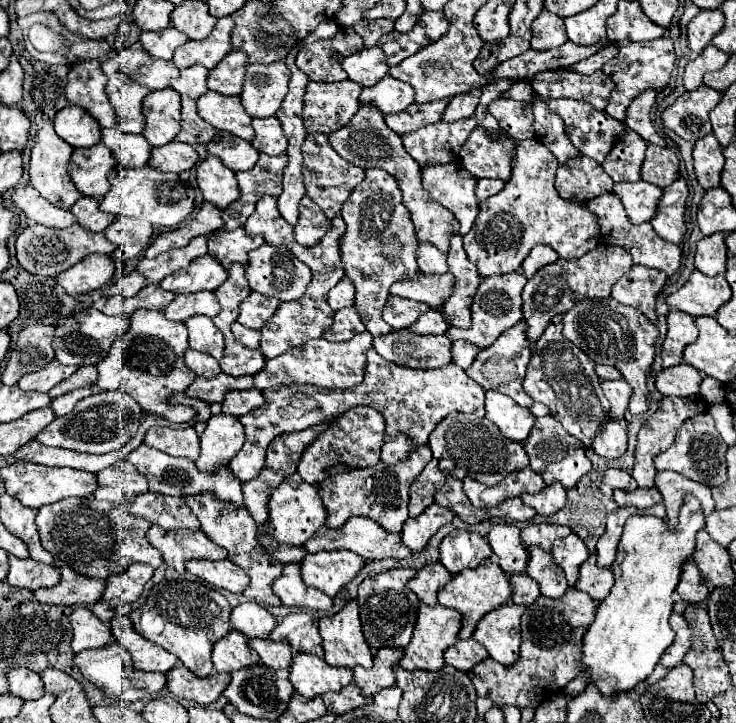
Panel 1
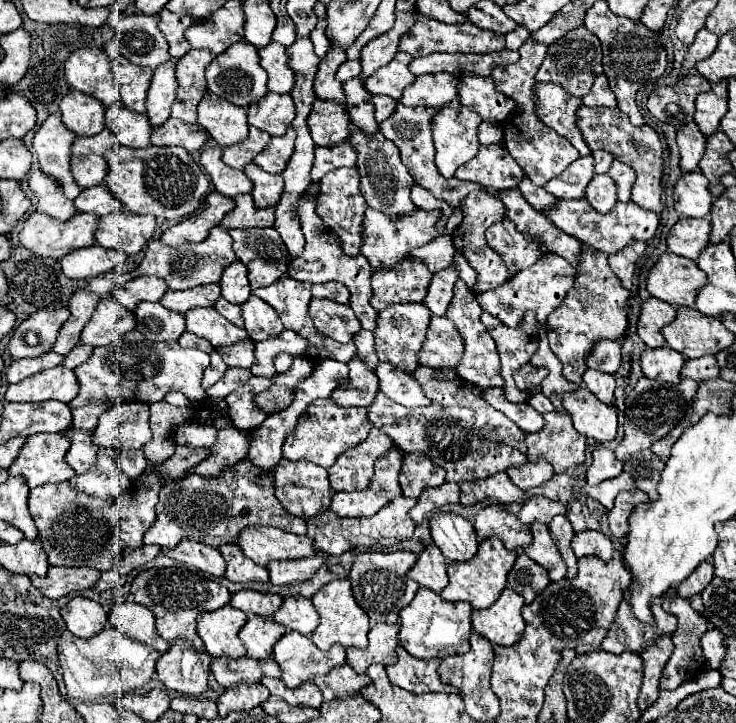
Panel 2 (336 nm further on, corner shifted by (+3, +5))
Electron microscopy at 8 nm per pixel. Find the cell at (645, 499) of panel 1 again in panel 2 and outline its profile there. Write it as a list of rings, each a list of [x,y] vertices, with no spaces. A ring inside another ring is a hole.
[[[621,472],[619,476],[609,478],[609,480],[597,484],[597,486],[589,486],[589,484],[585,486],[585,492],[587,492],[593,500],[597,500],[599,504],[603,504],[607,510],[613,508],[615,496],[617,496],[619,492],[623,492],[623,490],[637,490],[633,478],[631,478],[627,472]]]

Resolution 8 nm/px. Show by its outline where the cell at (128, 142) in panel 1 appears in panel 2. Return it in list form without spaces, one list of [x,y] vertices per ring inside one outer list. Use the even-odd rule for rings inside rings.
[[[115,104],[107,110],[105,124],[115,134],[117,142],[131,146],[131,148],[149,146],[151,124],[147,120],[147,114],[137,114],[133,110],[125,108],[123,104]]]

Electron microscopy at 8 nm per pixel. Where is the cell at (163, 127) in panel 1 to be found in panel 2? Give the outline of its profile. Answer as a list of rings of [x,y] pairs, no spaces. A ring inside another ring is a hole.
[[[169,58],[165,66],[159,66],[153,74],[147,92],[147,116],[153,126],[161,126],[171,116],[171,104],[175,102],[177,78],[175,78],[177,58]]]

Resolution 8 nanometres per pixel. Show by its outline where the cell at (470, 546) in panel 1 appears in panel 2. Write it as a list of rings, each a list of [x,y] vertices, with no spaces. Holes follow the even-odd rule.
[[[433,512],[429,530],[435,546],[449,562],[467,562],[477,554],[477,534],[473,524],[453,512]]]

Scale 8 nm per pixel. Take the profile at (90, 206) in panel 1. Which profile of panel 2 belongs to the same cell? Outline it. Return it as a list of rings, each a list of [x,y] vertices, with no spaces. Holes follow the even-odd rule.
[[[99,184],[93,188],[85,188],[75,198],[75,208],[79,212],[95,212],[97,216],[105,216],[105,214],[119,210],[121,202],[117,202],[117,198],[113,198],[113,192],[105,184]]]

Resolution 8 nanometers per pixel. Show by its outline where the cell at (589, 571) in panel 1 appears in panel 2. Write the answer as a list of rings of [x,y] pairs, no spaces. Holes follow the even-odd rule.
[[[597,530],[577,532],[573,542],[571,542],[571,548],[573,548],[577,558],[581,558],[581,556],[597,556],[601,560],[611,560],[613,554],[615,554],[613,542],[603,532],[597,532]]]

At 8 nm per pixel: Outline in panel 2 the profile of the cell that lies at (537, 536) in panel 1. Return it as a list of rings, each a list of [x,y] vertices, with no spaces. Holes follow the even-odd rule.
[[[533,496],[523,502],[523,508],[519,510],[517,518],[525,524],[533,524],[535,520],[549,524],[555,514],[565,514],[565,506],[561,506],[559,502],[553,502],[549,498],[543,498],[543,496]]]

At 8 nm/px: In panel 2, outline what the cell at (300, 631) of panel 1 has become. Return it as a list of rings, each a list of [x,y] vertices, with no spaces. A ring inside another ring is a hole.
[[[285,598],[273,618],[283,624],[285,630],[295,630],[303,636],[309,636],[317,628],[317,610],[309,598]]]

